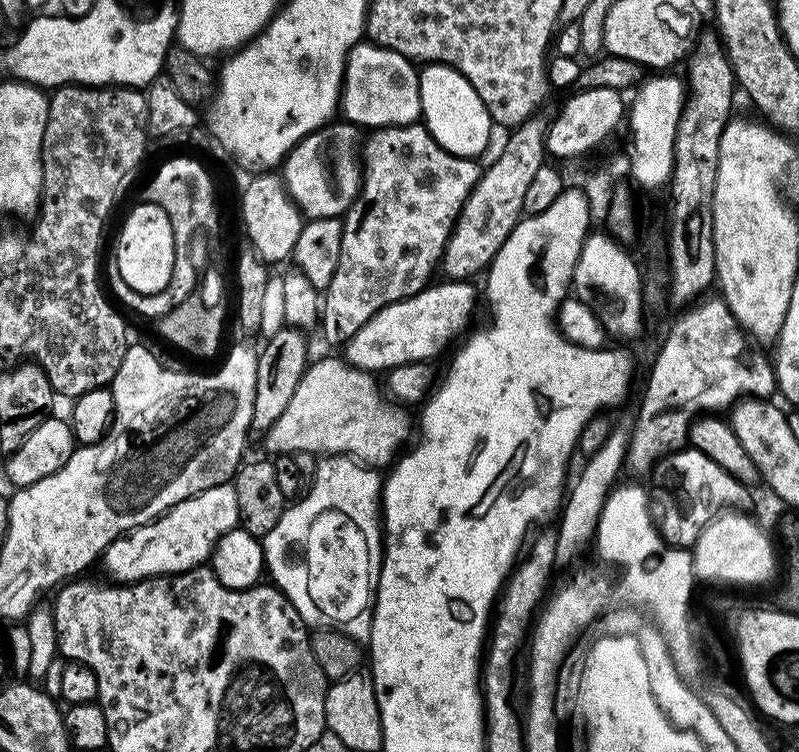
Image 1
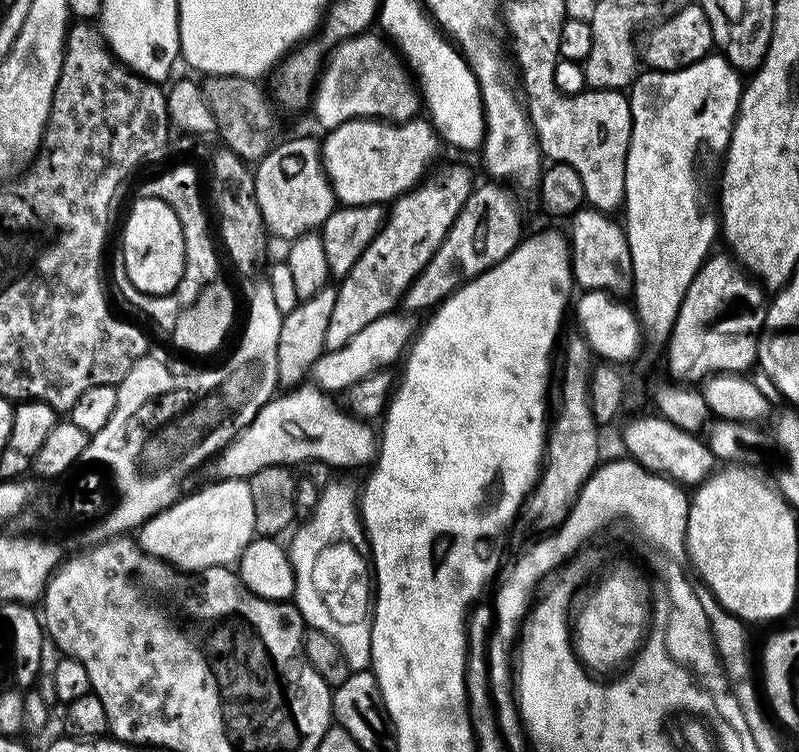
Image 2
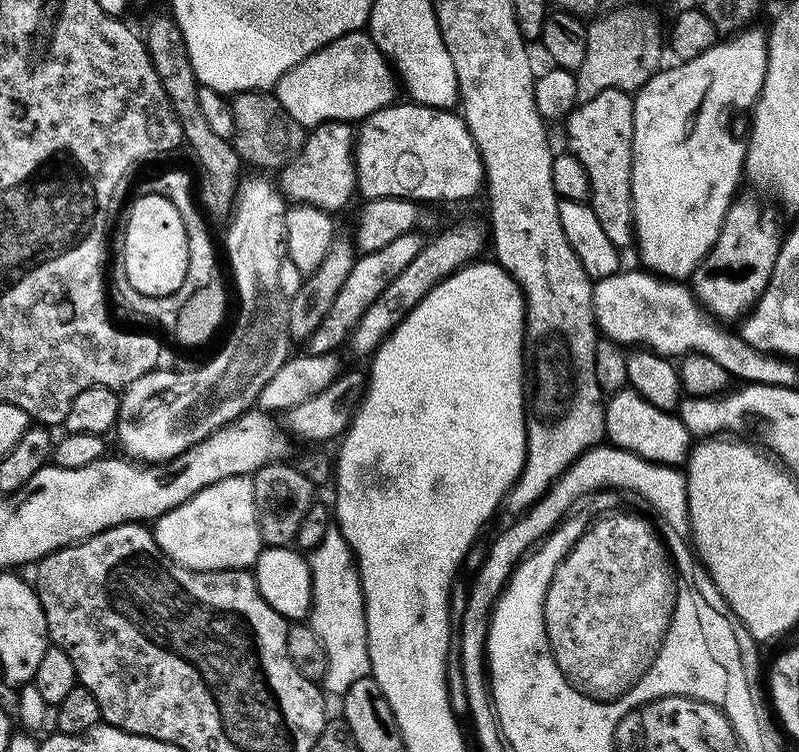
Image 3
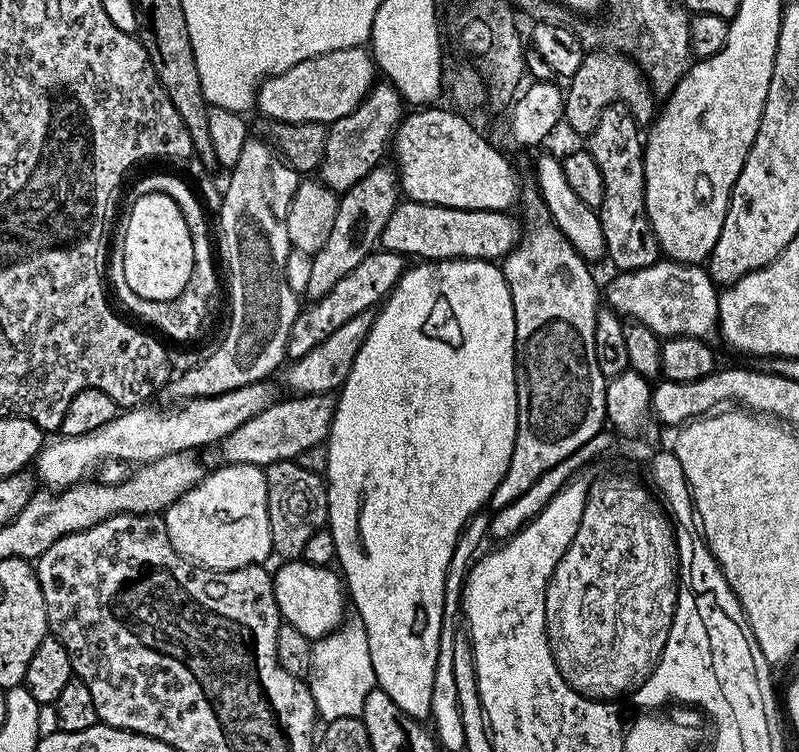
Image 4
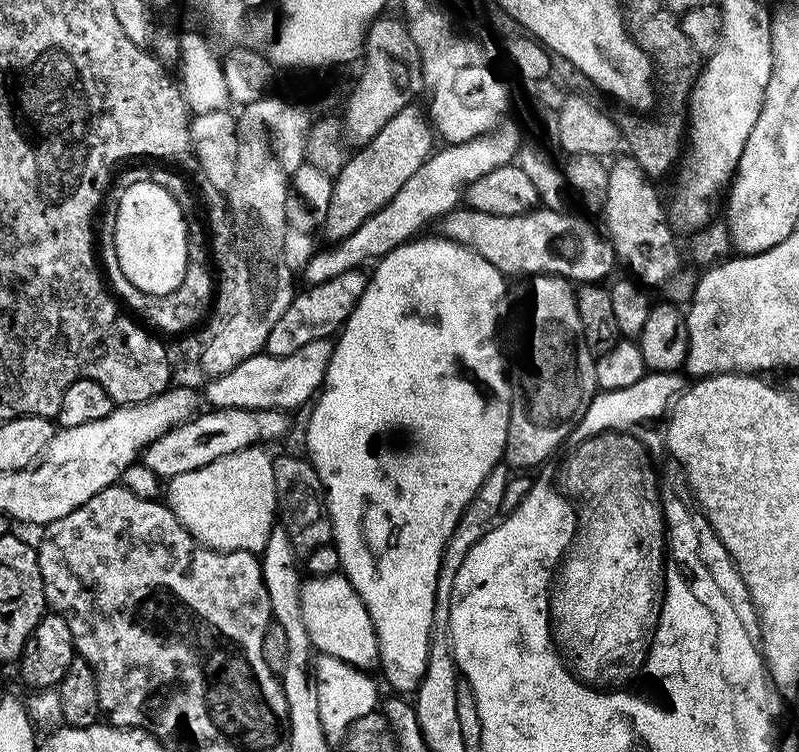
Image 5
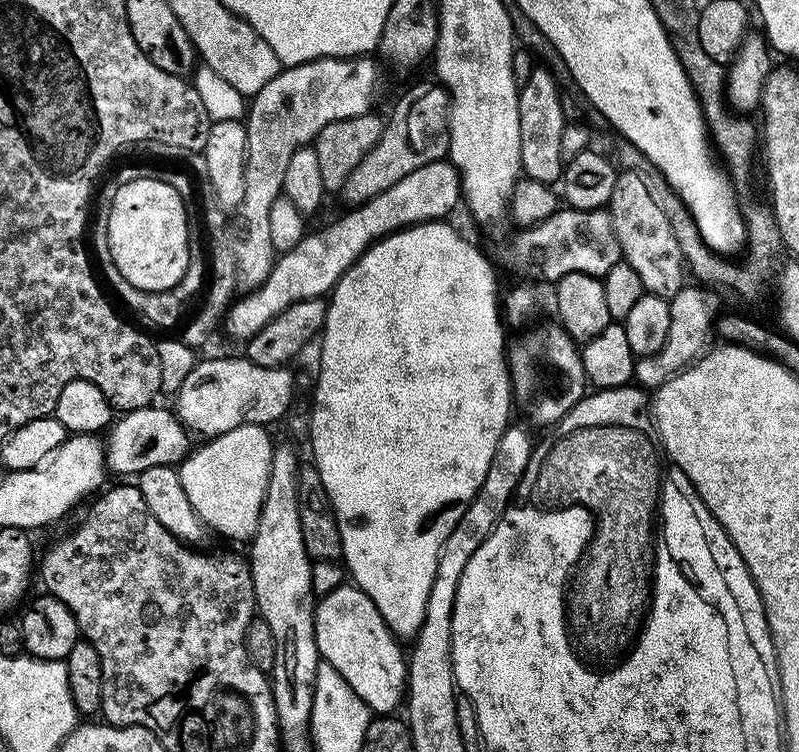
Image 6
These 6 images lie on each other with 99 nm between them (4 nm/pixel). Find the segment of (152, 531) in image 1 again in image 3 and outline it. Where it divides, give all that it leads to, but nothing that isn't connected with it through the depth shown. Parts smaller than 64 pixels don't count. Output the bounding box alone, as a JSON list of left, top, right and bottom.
[154,476,262,572]

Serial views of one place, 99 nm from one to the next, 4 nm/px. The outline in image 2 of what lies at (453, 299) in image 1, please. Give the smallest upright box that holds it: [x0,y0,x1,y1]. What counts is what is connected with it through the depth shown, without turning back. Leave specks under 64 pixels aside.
[310,314,414,394]

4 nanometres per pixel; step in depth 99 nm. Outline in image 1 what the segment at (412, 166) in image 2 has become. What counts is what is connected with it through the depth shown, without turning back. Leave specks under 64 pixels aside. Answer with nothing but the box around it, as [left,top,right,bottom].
[282,123,362,220]

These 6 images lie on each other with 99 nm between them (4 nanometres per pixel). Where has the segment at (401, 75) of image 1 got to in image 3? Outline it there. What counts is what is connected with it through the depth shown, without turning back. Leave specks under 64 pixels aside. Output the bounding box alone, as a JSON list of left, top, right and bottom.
[276,31,398,130]

